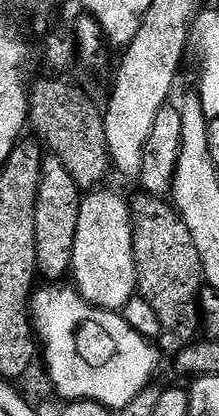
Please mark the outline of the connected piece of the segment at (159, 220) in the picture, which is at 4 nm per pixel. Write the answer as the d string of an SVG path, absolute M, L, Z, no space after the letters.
M137 194L131 200L133 227L133 261L137 271L137 292L140 299L155 310L162 329L180 342L189 342L199 332L199 297L203 277L199 250L191 238L191 230L172 207L148 194Z

